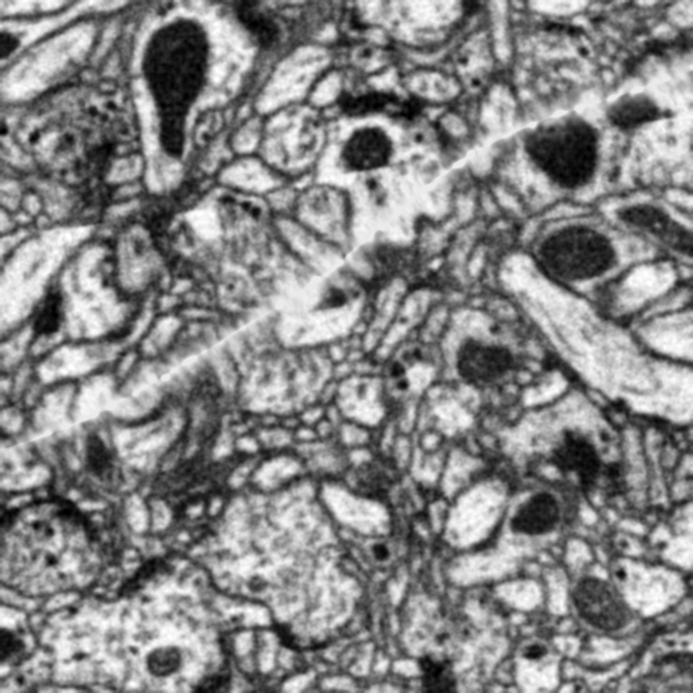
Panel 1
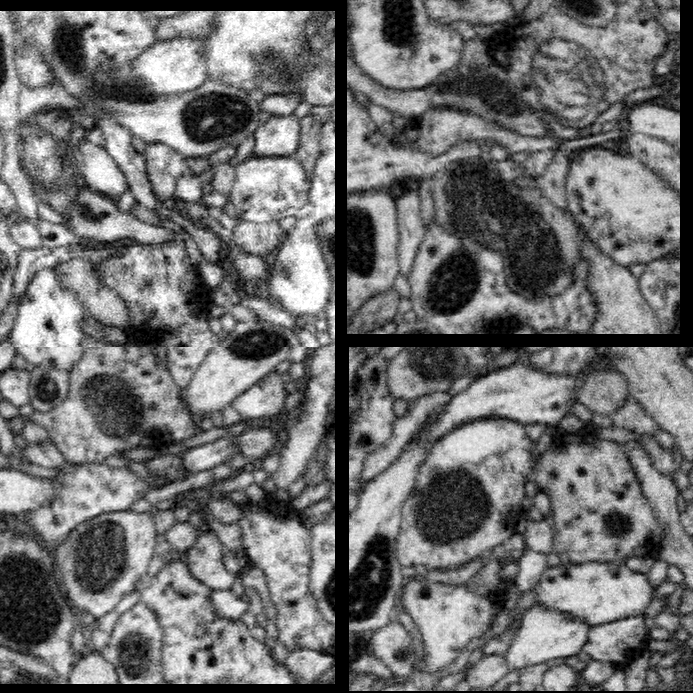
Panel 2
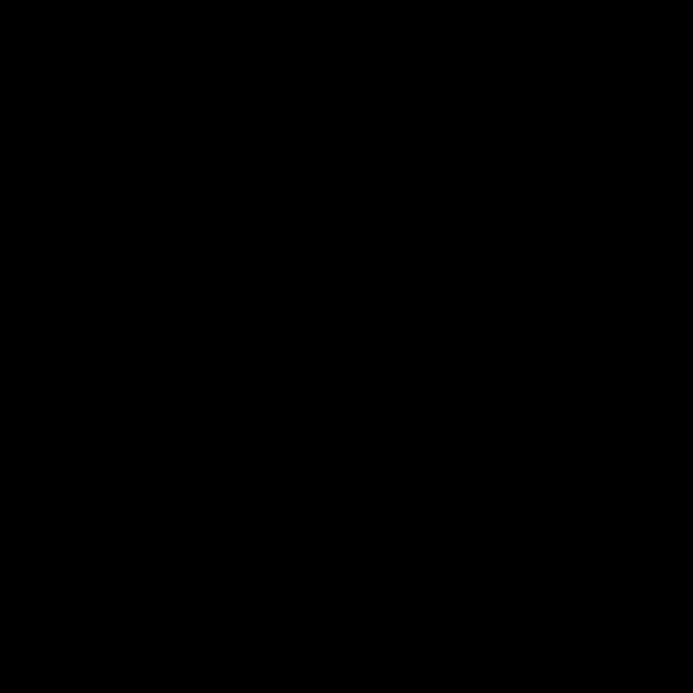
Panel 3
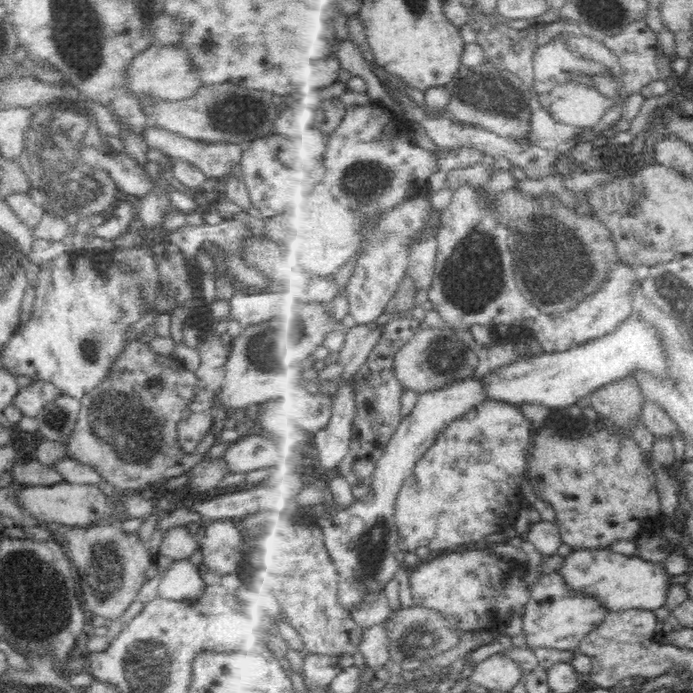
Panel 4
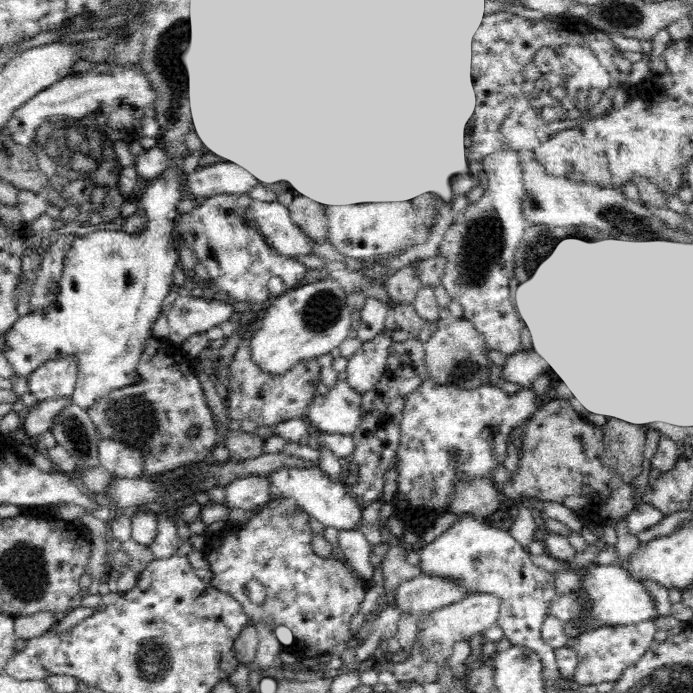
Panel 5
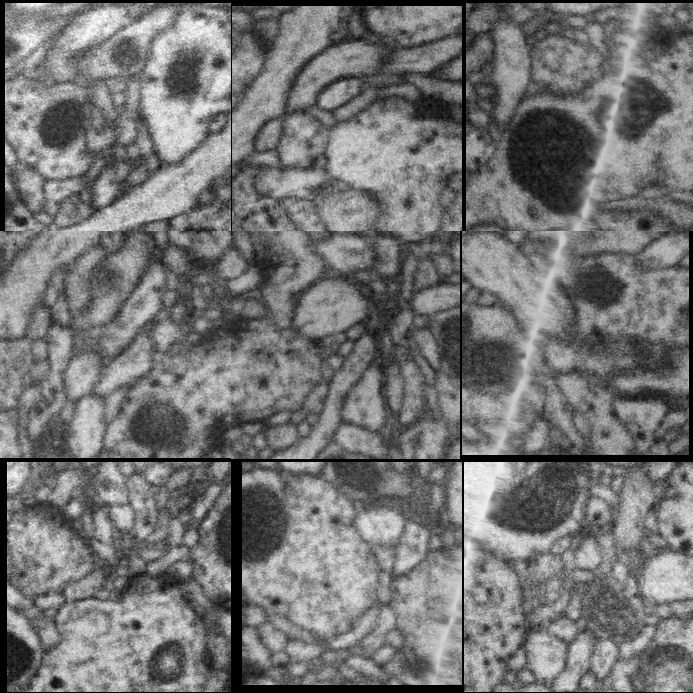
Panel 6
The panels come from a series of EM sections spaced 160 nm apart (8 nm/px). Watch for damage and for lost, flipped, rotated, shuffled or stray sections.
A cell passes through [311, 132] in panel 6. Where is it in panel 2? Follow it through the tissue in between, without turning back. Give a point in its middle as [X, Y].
[266, 188]

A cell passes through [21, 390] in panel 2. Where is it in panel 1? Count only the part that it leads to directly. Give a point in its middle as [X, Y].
[72, 361]

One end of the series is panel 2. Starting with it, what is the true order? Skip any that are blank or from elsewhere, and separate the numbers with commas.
2, 4, 5, 1, 6

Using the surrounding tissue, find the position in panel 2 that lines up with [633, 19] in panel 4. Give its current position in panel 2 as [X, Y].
[618, 14]

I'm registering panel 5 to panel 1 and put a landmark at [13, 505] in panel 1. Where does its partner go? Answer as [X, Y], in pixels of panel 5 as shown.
[6, 509]

